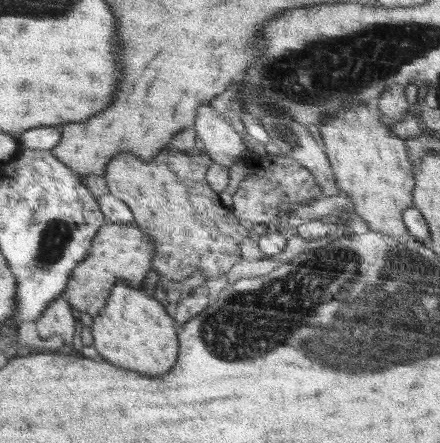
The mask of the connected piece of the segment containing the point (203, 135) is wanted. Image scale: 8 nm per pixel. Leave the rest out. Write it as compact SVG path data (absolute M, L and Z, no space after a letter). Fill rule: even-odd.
M210 103L203 104L203 106L198 108L194 129L197 132L198 141L201 143L200 146L204 152L220 166L230 168L247 154L248 148L244 145L243 138L234 131L232 124L226 123L224 117L210 108Z

